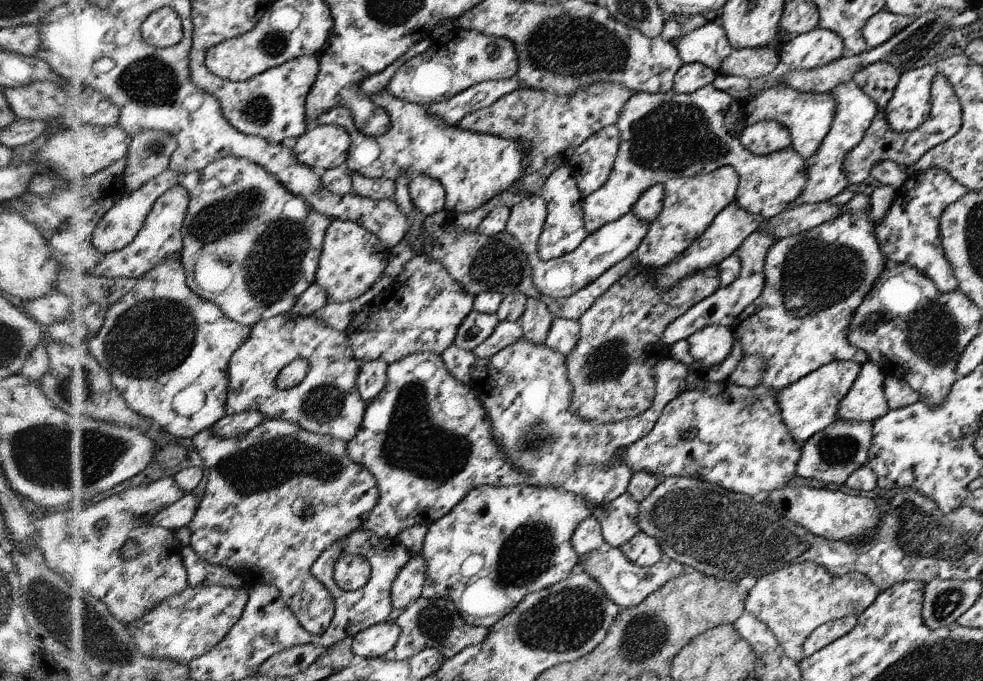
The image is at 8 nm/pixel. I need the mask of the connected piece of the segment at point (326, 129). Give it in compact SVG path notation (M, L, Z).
M318 124L292 143L301 162L321 173L345 165L351 144L347 129L333 124Z

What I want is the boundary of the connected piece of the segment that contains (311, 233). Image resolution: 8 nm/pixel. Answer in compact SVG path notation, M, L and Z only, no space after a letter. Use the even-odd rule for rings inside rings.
M228 156L194 174L182 174L170 168L152 179L140 190L126 192L126 196L108 211L101 220L93 243L103 252L124 250L142 232L147 218L160 196L176 185L189 190L191 205L183 228L184 266L189 272L188 282L201 297L219 304L233 319L245 325L257 325L278 315L292 314L303 294L317 282L320 259L332 218L318 212L300 195L290 192L284 184L261 164L245 158Z

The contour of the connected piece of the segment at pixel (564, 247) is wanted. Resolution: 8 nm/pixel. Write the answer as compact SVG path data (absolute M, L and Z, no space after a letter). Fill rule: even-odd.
M567 162L561 163L558 170L548 177L540 195L547 204L547 215L541 235L536 240L537 253L540 259L547 261L571 253L587 237L588 234L583 221L584 196L577 187L576 179L573 177L573 172Z

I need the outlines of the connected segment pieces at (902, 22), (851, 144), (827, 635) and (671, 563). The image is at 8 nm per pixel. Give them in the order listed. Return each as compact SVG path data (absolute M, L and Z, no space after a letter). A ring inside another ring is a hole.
M882 9L873 14L862 27L867 48L873 49L890 40L895 34L912 24L916 18Z
M854 80L839 84L830 93L837 100L837 114L831 130L828 131L826 138L808 160L807 165L807 186L804 187L802 194L791 202L786 210L800 207L805 204L816 204L822 201L829 201L840 192L846 190L850 184L847 174L843 169L844 159L854 150L855 146L863 139L867 128L871 126L878 112L878 105L857 85Z
M850 615L843 619L836 619L824 623L818 629L815 629L810 638L804 643L804 657L809 657L841 636L848 634L854 628L857 618L854 615Z
M607 542L598 551L583 555L580 558L577 569L592 575L601 584L605 593L622 610L637 607L648 595L658 591L664 584L685 572L685 566L682 563L677 560L668 560L668 558L660 559L656 564L649 567L640 567L628 560L627 555L620 548L610 547Z

